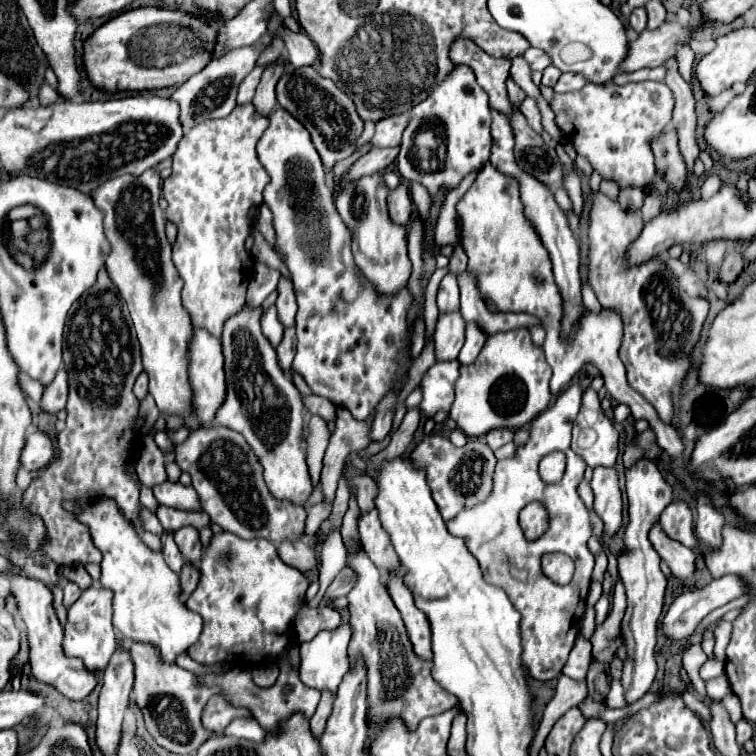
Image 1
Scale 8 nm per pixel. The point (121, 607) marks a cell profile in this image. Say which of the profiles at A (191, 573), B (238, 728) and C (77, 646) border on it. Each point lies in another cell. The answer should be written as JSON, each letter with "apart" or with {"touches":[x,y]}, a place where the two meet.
{"A":{"touches":[180,590]},"B":"apart","C":{"touches":[111,605]}}

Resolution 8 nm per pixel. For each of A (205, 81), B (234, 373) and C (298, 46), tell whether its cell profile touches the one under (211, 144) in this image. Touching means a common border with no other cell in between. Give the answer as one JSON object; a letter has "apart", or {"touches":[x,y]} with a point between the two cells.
{"A":{"touches":[212,119]},"B":{"touches":[227,319]},"C":"apart"}

